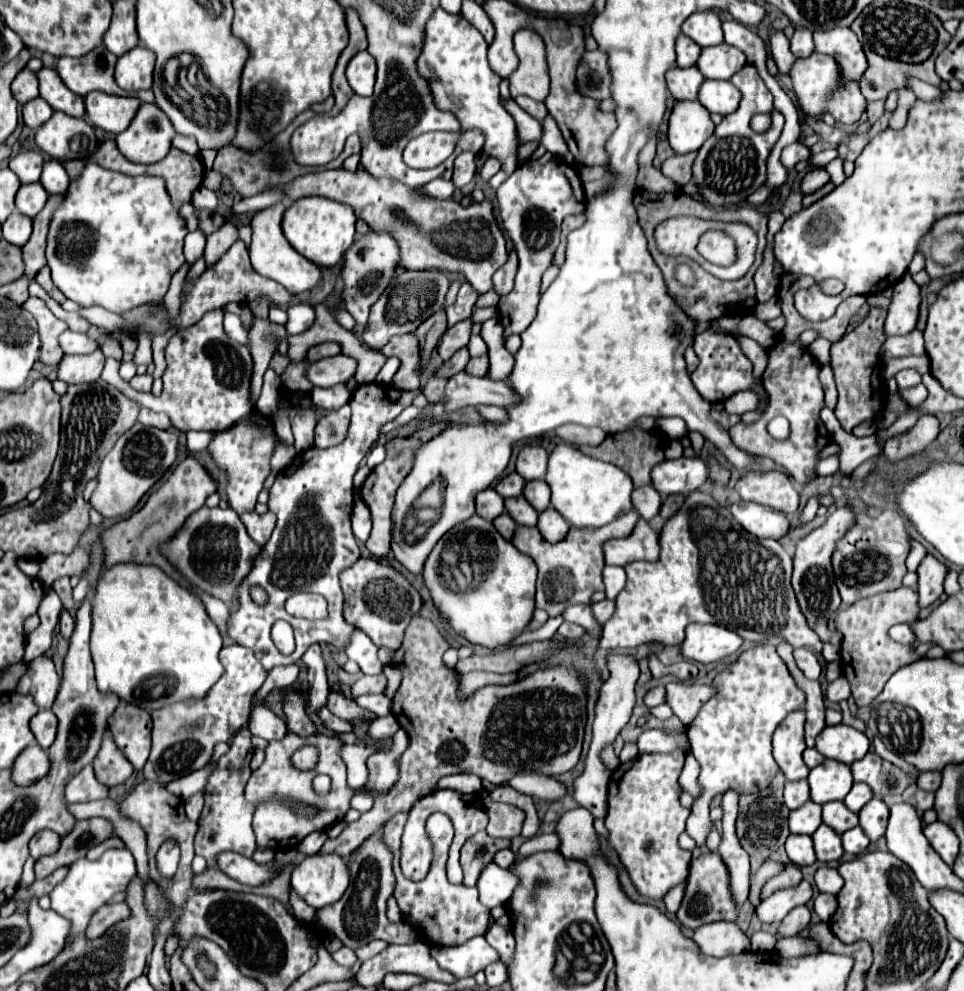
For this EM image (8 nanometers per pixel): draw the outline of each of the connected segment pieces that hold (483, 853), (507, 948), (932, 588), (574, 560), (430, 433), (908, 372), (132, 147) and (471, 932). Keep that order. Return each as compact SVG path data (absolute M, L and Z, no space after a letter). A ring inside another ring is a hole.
M487 831L475 833L469 841L465 841L461 849L461 867L463 867L463 883L475 885L485 865L493 863L493 857L497 851L507 849L511 845L509 839L495 839L487 835Z
M493 925L493 927L485 933L485 939L487 939L487 941L495 947L495 951L501 955L501 961L503 961L505 965L509 965L509 961L513 959L513 953L515 953L515 937L513 937L511 929Z
M927 555L919 569L919 581L917 581L917 595L919 595L919 605L931 605L939 595L943 593L943 579L945 579L947 567L939 563L933 555Z
M629 511L629 515L623 515L621 519L615 519L613 523L599 527L599 529L569 529L567 537L559 543L549 543L543 539L537 527L519 527L513 535L513 545L529 555L537 567L539 567L539 579L537 579L537 607L547 611L549 617L561 615L561 611L567 607L567 603L589 603L591 595L595 591L603 591L605 585L601 581L601 569L603 569L603 543L613 537L625 537L637 523L639 515L637 511ZM567 573L571 575L571 599L567 591Z
M433 425L429 429L421 429L421 431L415 431L411 437L397 437L397 439L391 439L387 441L385 449L387 449L387 459L377 465L365 479L365 483L361 485L359 493L361 493L361 499L365 501L365 505L369 507L371 511L371 521L373 521L373 531L371 531L371 537L367 539L365 547L375 555L375 557L385 557L389 551L391 551L391 507L393 507L393 501L395 501L395 491L397 487L401 485L401 481L407 477L407 473L411 471L411 463L413 463L413 447L419 447L421 443L433 439L435 435L441 433L441 425Z
M903 369L899 373L899 389L905 389L905 387L913 387L921 383L921 375L915 371L915 369Z
M141 103L131 125L117 135L119 151L133 163L157 163L171 147L173 123L155 103Z
M393 859L393 871L397 877L395 883L395 899L401 907L403 919L407 923L411 923L415 929L419 929L421 937L433 937L437 939L439 945L463 945L465 941L483 935L487 931L487 923L489 923L489 909L485 905L481 905L479 899L463 899L465 897L465 887L461 885L453 885L449 883L443 875L441 877L425 877L425 881L409 881L401 869L399 869L399 861ZM427 925L437 925L437 931L429 931Z

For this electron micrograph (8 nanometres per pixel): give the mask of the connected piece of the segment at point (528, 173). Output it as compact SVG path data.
M545 153L539 159L521 163L513 175L497 189L497 203L503 227L507 229L515 251L519 255L519 271L515 275L515 287L507 297L499 299L499 319L505 327L505 337L511 333L523 333L535 319L535 307L539 303L539 285L541 275L551 265L553 251L559 245L561 221L565 215L579 215L585 211L585 191L579 179L579 173L557 159L555 155Z

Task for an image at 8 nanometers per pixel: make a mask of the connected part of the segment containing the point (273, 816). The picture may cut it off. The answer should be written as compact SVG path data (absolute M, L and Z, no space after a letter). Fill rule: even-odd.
M285 735L281 741L271 741L269 747L265 749L265 761L263 765L253 771L247 787L245 787L245 799L249 803L261 803L257 805L253 813L253 831L257 837L257 847L267 847L267 849L289 849L297 847L301 839L305 839L313 831L325 831L329 825L341 821L349 809L349 801L353 797L353 789L347 787L345 781L345 763L339 757L339 747L343 745L341 739L327 737L327 735L315 735L313 739L297 739L297 735ZM313 745L319 751L317 765L309 769L307 773L297 773L295 765L291 763L291 757L297 749ZM317 773L327 773L333 779L331 793L325 797L317 797L311 787L311 779ZM303 803L305 807L317 809L315 815L299 815L293 805Z

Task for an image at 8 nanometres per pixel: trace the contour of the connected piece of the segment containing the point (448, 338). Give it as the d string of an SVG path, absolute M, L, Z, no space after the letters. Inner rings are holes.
M465 319L453 327L449 327L445 331L445 335L441 337L441 343L437 347L437 353L443 361L447 361L457 349L465 347L469 343L469 335L471 335L471 321Z

